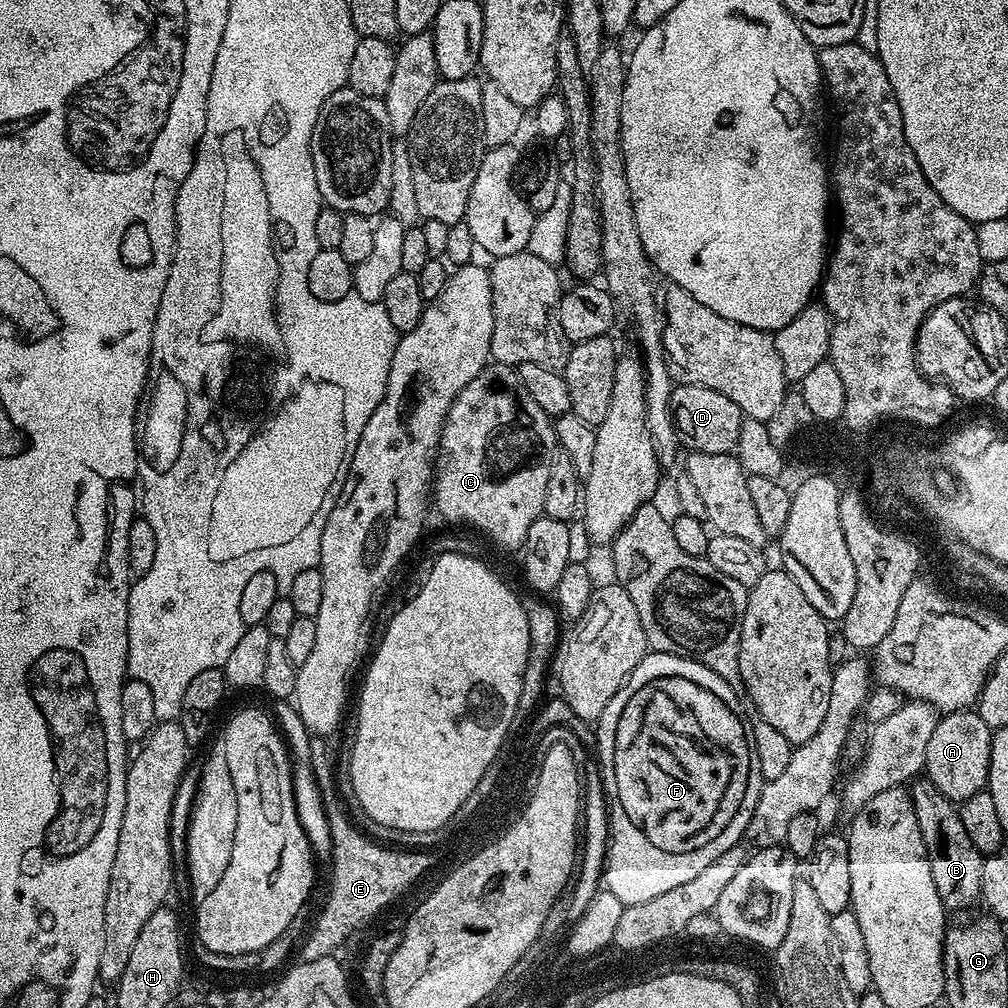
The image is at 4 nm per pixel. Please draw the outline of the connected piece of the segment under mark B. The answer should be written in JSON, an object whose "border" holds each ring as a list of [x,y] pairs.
{"border":[[[927,778],[917,779],[911,785],[910,795],[914,818],[918,818],[918,830],[922,830],[922,842],[930,858],[930,874],[934,878],[934,890],[938,890],[938,898],[949,913],[960,912],[972,903],[975,905],[982,890],[982,862],[985,853],[980,852],[974,842],[970,842],[962,827],[959,807]]]}

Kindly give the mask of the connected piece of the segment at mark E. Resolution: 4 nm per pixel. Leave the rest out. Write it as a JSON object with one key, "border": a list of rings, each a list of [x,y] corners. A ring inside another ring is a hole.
{"border":[[[324,738],[310,739],[310,762],[330,822],[332,885],[328,888],[328,901],[325,902],[316,925],[311,925],[312,933],[309,934],[308,941],[303,941],[304,949],[299,956],[303,962],[314,962],[318,958],[331,956],[334,945],[340,943],[345,933],[351,932],[351,928],[372,915],[372,912],[376,912],[377,908],[392,899],[392,896],[396,896],[410,879],[427,873],[432,868],[432,860],[427,856],[427,851],[401,851],[399,847],[385,846],[355,828],[337,793],[334,760],[332,756],[328,757],[328,743]]]}

